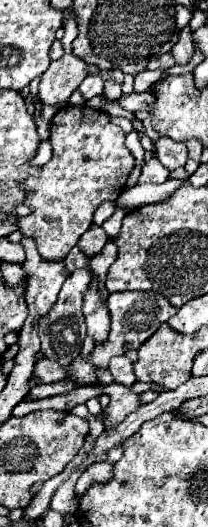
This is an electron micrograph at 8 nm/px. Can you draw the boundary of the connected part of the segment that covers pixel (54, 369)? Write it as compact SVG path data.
M39 360L35 364L35 372L33 372L35 380L39 380L39 384L49 384L49 382L59 382L67 376L67 366L57 364L55 360Z

